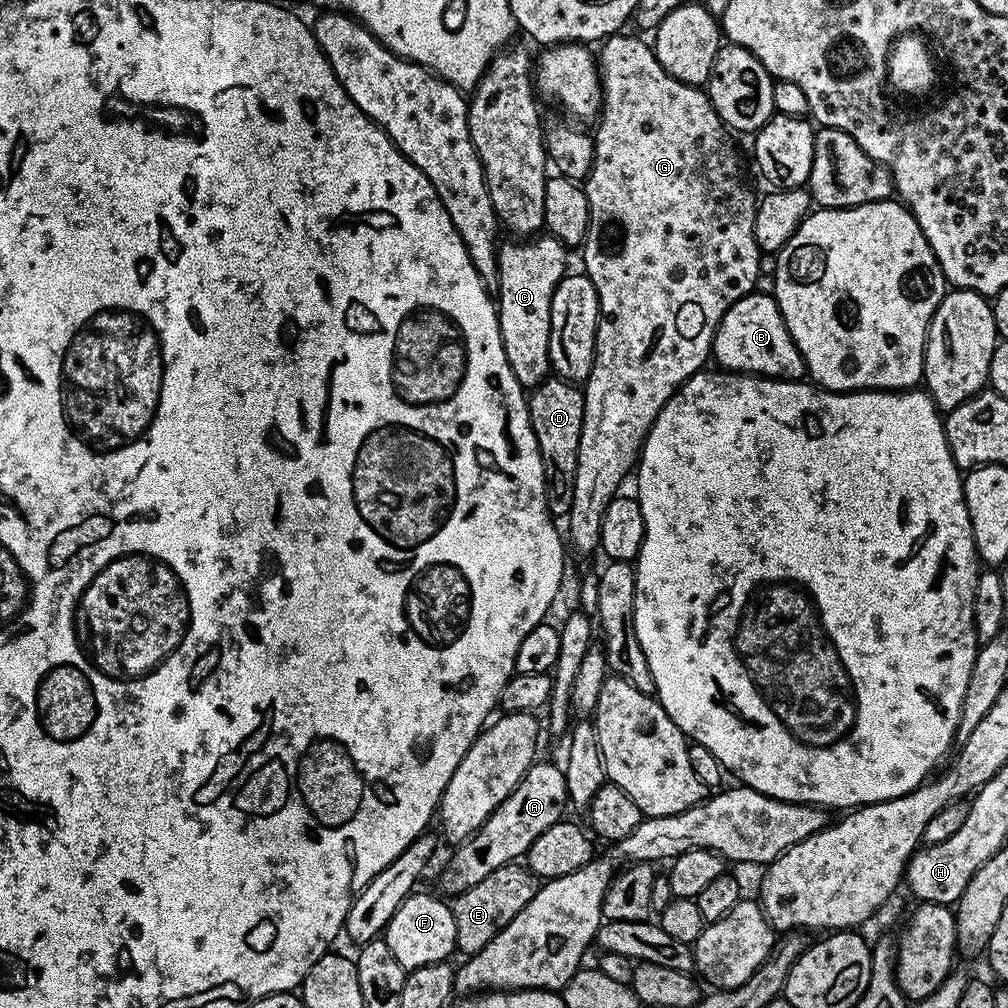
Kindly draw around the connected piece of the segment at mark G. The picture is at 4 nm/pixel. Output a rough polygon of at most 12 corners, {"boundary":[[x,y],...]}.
{"boundary":[[598,48],[600,303],[567,543],[756,287],[758,196],[708,93]]}

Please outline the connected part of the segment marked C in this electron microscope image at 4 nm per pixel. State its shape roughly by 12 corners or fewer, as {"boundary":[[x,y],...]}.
{"boundary":[[547,234],[496,253],[514,378],[550,376],[550,302],[569,253]]}

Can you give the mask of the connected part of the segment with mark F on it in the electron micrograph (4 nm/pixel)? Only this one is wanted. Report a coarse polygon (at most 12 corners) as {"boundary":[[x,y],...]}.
{"boundary":[[413,891],[382,933],[406,970],[456,952],[451,903]]}

